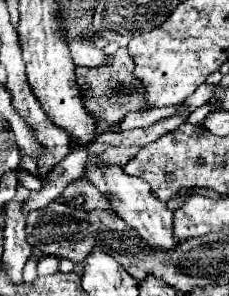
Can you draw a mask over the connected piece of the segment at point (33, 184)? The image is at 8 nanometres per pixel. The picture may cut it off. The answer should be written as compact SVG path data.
M20 168L16 172L18 174L19 184L21 184L23 187L29 190L36 190L36 191L38 191L38 189L42 187L42 180L39 177L31 175L22 168Z

